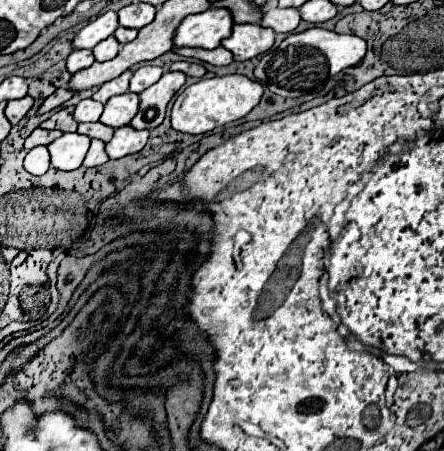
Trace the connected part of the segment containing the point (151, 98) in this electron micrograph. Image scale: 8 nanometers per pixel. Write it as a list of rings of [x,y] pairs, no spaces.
[[[165,72],[155,84],[145,88],[139,94],[139,98],[141,98],[139,112],[131,120],[131,126],[137,130],[157,128],[165,118],[165,110],[167,110],[169,100],[185,84],[185,80],[187,80],[185,72]]]

